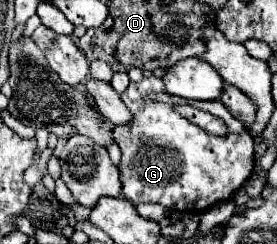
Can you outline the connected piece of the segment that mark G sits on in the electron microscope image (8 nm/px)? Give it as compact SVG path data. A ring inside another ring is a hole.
M147 74L141 82L131 82L121 94L121 100L133 114L133 122L113 126L113 140L121 148L119 178L123 184L123 196L135 206L145 202L161 204L175 212L201 214L205 208L217 202L231 200L251 176L255 166L253 138L219 100L187 102L171 96L165 92L163 82L153 74ZM175 104L191 104L221 118L227 124L227 134L209 136L207 132L199 130L199 126L187 122L181 114L175 114ZM133 144L137 150L133 150Z

